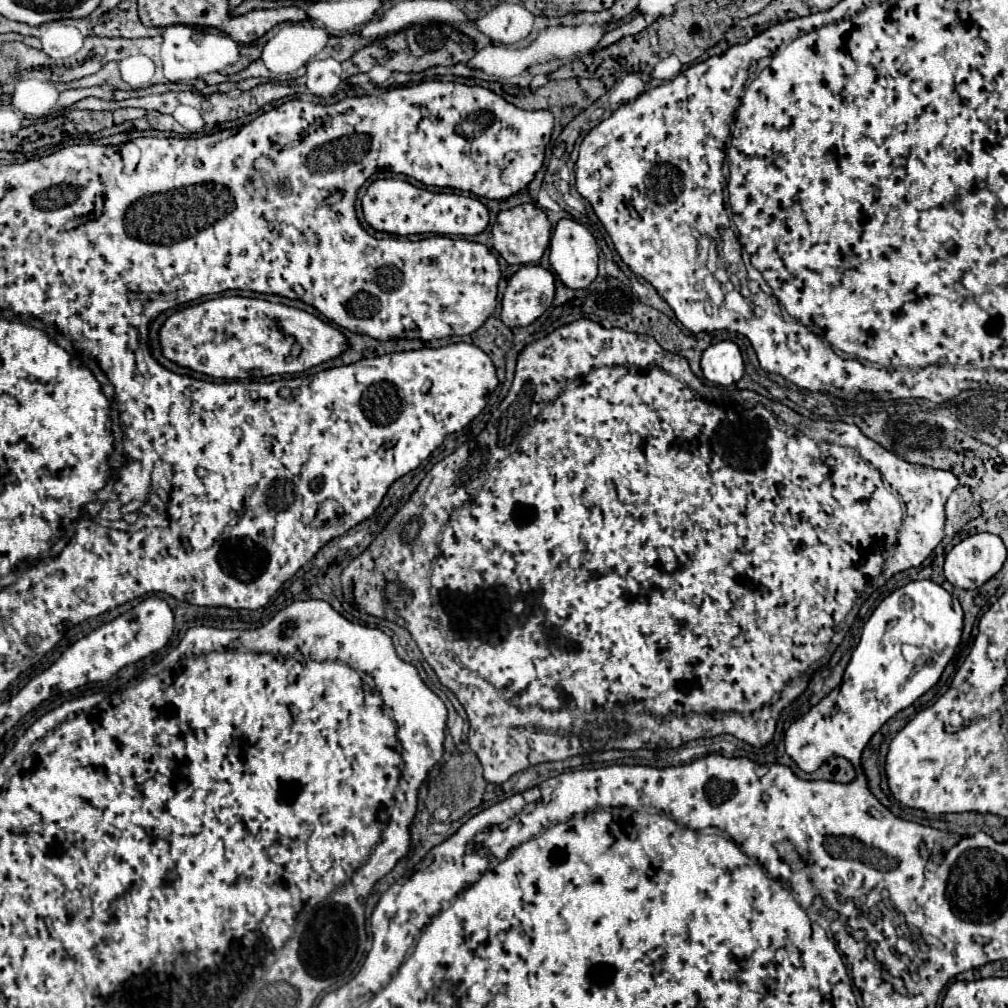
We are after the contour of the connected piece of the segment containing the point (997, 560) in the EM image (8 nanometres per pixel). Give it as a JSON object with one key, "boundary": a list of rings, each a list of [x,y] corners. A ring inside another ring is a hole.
{"boundary":[[[975,534],[961,540],[945,556],[945,578],[963,590],[975,590],[993,578],[1005,562],[1003,540],[995,534]]]}

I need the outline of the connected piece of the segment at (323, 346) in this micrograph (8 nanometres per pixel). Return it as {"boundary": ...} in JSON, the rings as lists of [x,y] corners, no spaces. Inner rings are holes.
{"boundary":[[[219,296],[179,310],[161,326],[159,338],[169,360],[227,380],[245,380],[253,370],[259,370],[261,376],[297,374],[329,362],[349,348],[345,334],[315,314],[243,296]]]}

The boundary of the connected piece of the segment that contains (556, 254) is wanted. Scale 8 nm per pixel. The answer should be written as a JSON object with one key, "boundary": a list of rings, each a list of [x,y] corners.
{"boundary":[[[563,218],[557,222],[553,236],[551,236],[551,256],[549,262],[555,270],[555,274],[559,276],[559,280],[571,288],[571,290],[579,290],[579,288],[587,288],[595,278],[597,278],[597,242],[593,238],[593,234],[579,222],[575,222],[573,218]]]}

